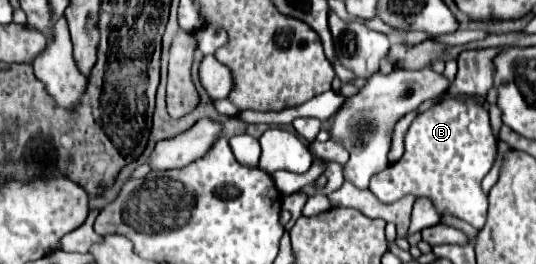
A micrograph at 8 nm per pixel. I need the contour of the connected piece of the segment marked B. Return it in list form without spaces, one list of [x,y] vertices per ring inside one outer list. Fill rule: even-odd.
[[[462,100],[438,102],[430,110],[422,112],[414,118],[414,122],[410,124],[406,138],[404,138],[402,158],[396,164],[390,164],[378,176],[374,176],[370,190],[378,196],[378,200],[382,200],[386,204],[392,204],[408,194],[412,194],[416,200],[428,198],[428,200],[432,200],[438,214],[458,216],[464,222],[468,222],[470,226],[474,226],[476,230],[480,230],[486,224],[486,210],[488,210],[488,200],[486,200],[486,194],[484,194],[480,182],[490,172],[490,168],[492,168],[490,162],[496,160],[496,154],[498,154],[496,146],[498,146],[498,142],[492,134],[488,112],[480,104],[474,104],[470,100],[468,102],[462,102]]]

